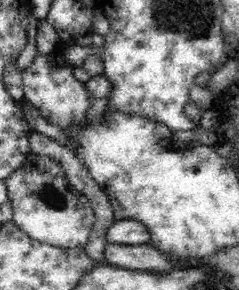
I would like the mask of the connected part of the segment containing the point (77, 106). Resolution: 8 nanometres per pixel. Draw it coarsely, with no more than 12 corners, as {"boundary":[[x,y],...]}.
{"boundary":[[63,52],[22,72],[24,98],[59,128],[93,104]]}

